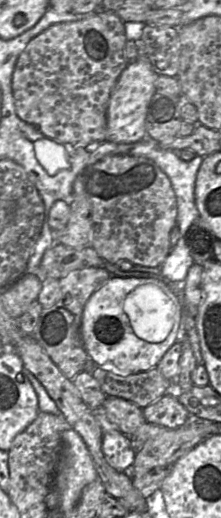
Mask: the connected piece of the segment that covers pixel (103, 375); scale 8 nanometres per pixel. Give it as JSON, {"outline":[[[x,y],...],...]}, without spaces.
{"outline":[[[95,367],[91,374],[98,381],[101,389],[108,397],[123,398],[134,403],[141,409],[146,408],[166,395],[172,382],[175,382],[175,380],[166,379],[157,368],[123,376],[108,368]]]}

